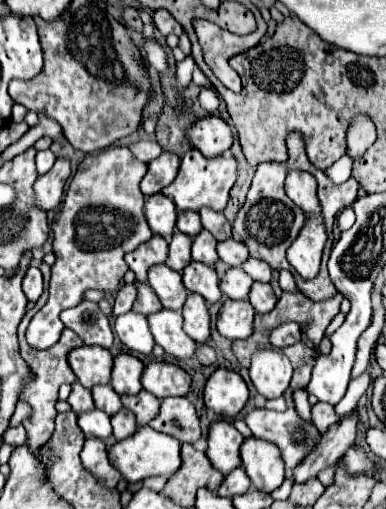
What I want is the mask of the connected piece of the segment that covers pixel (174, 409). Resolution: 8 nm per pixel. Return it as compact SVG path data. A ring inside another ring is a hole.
M167 397L167 399L163 399L161 411L149 423L149 427L179 439L181 443L195 443L201 437L197 411L187 397Z

